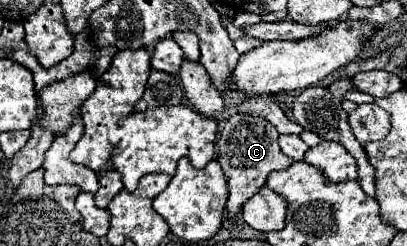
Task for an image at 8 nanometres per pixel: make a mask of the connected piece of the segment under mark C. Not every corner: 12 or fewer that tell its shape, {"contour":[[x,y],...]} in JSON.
{"contour":[[233,114],[217,138],[217,162],[229,186],[227,212],[293,160],[275,126]]}

